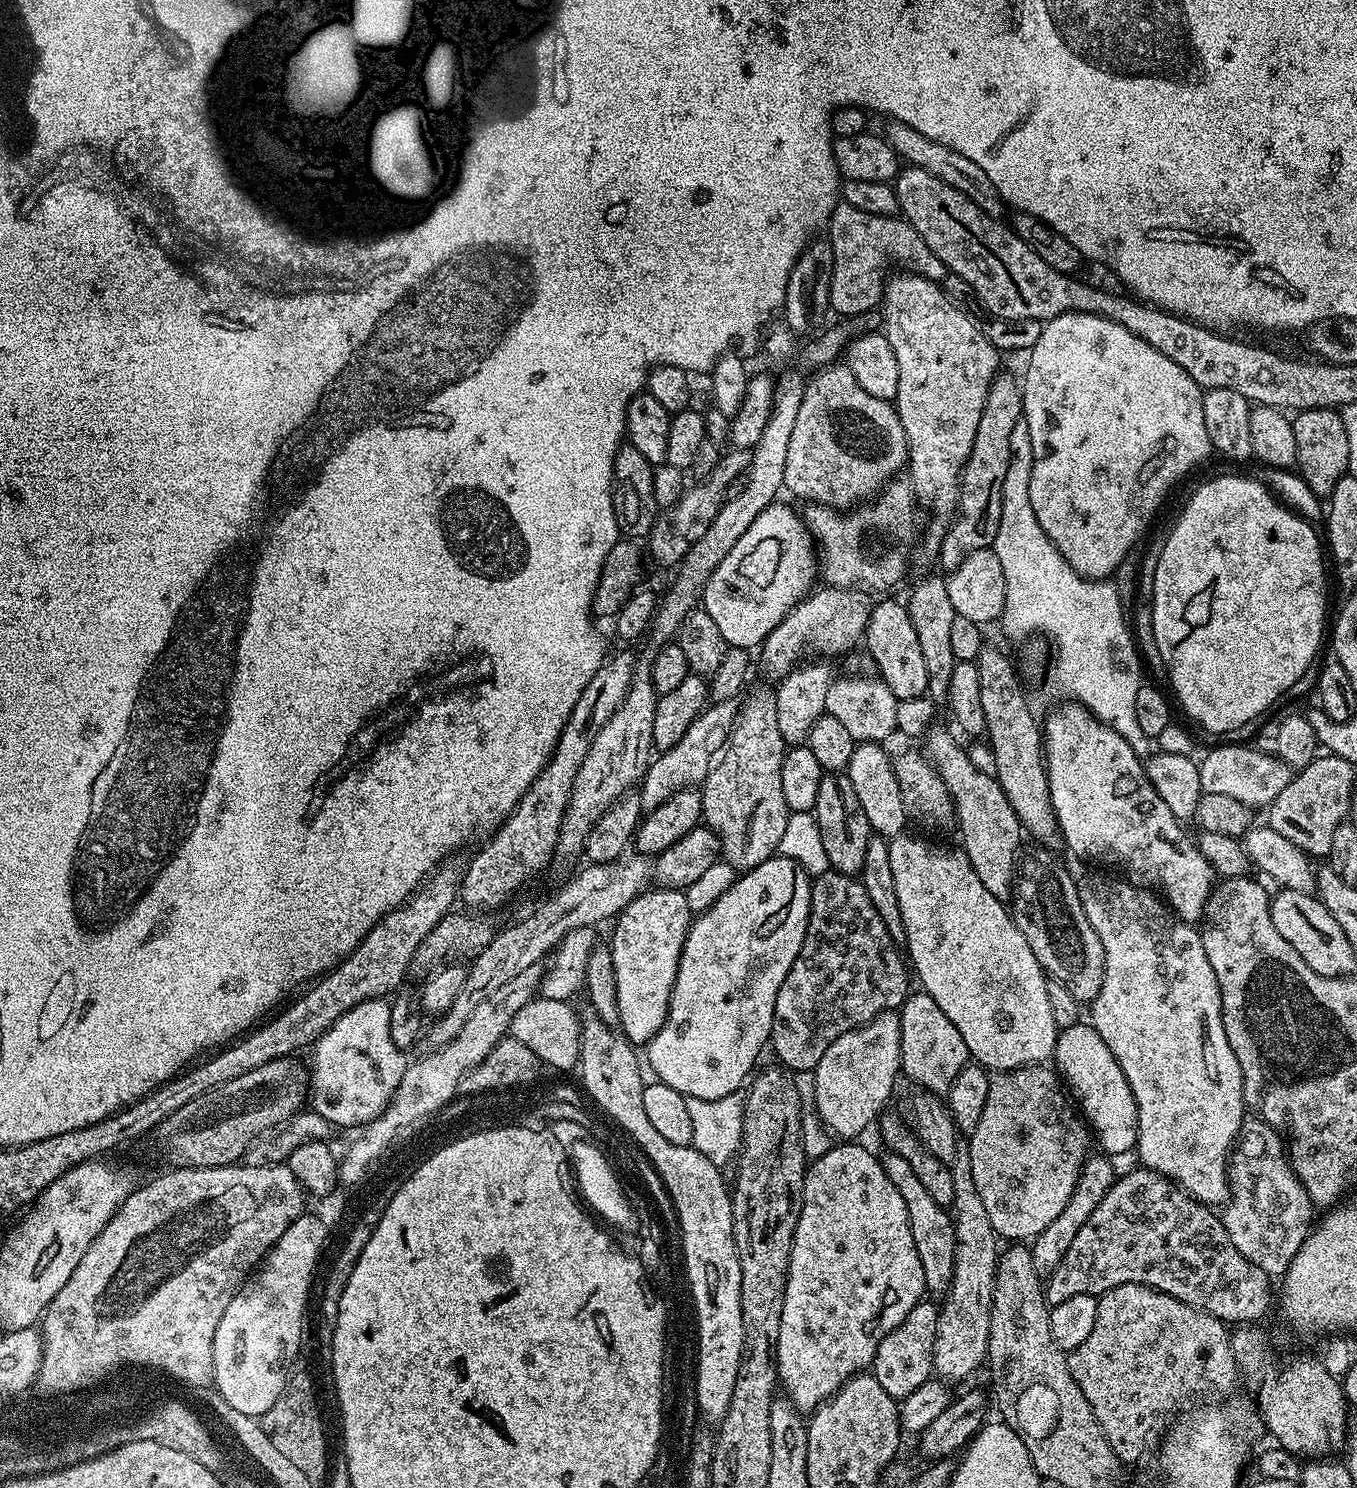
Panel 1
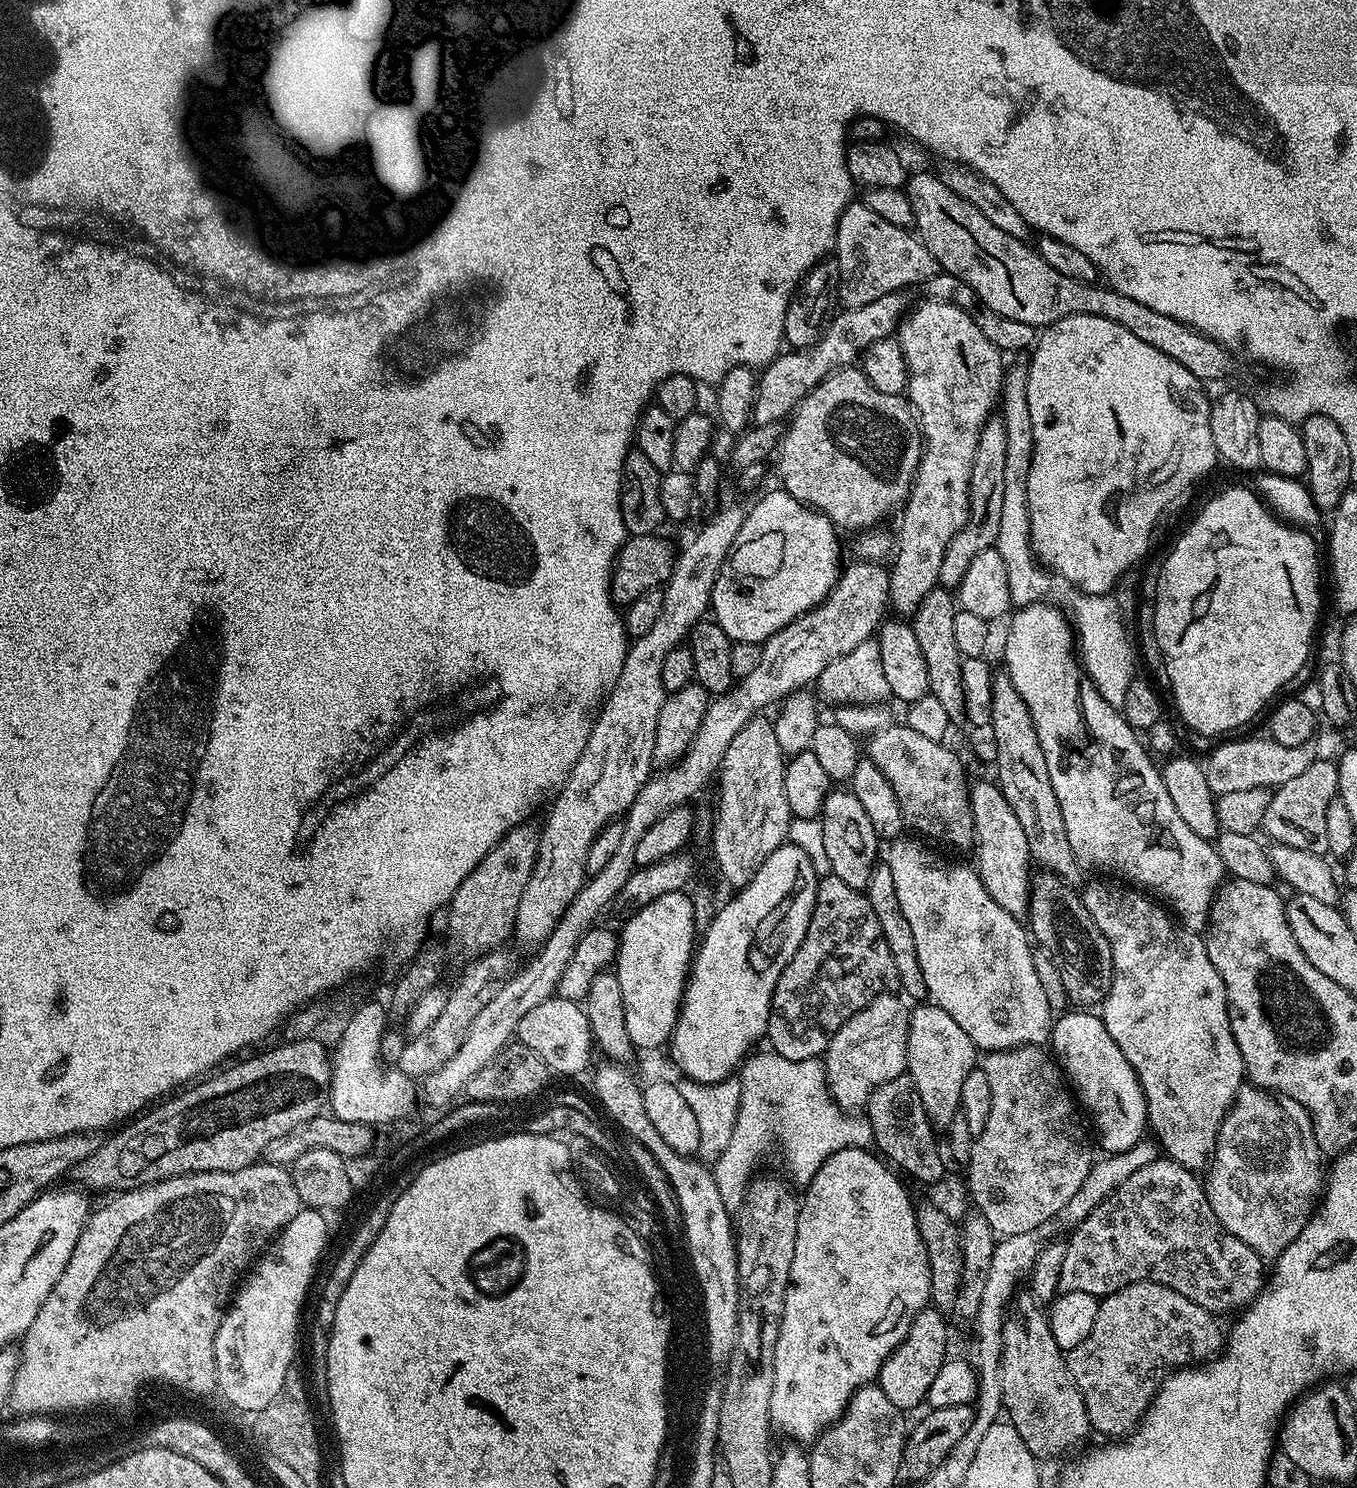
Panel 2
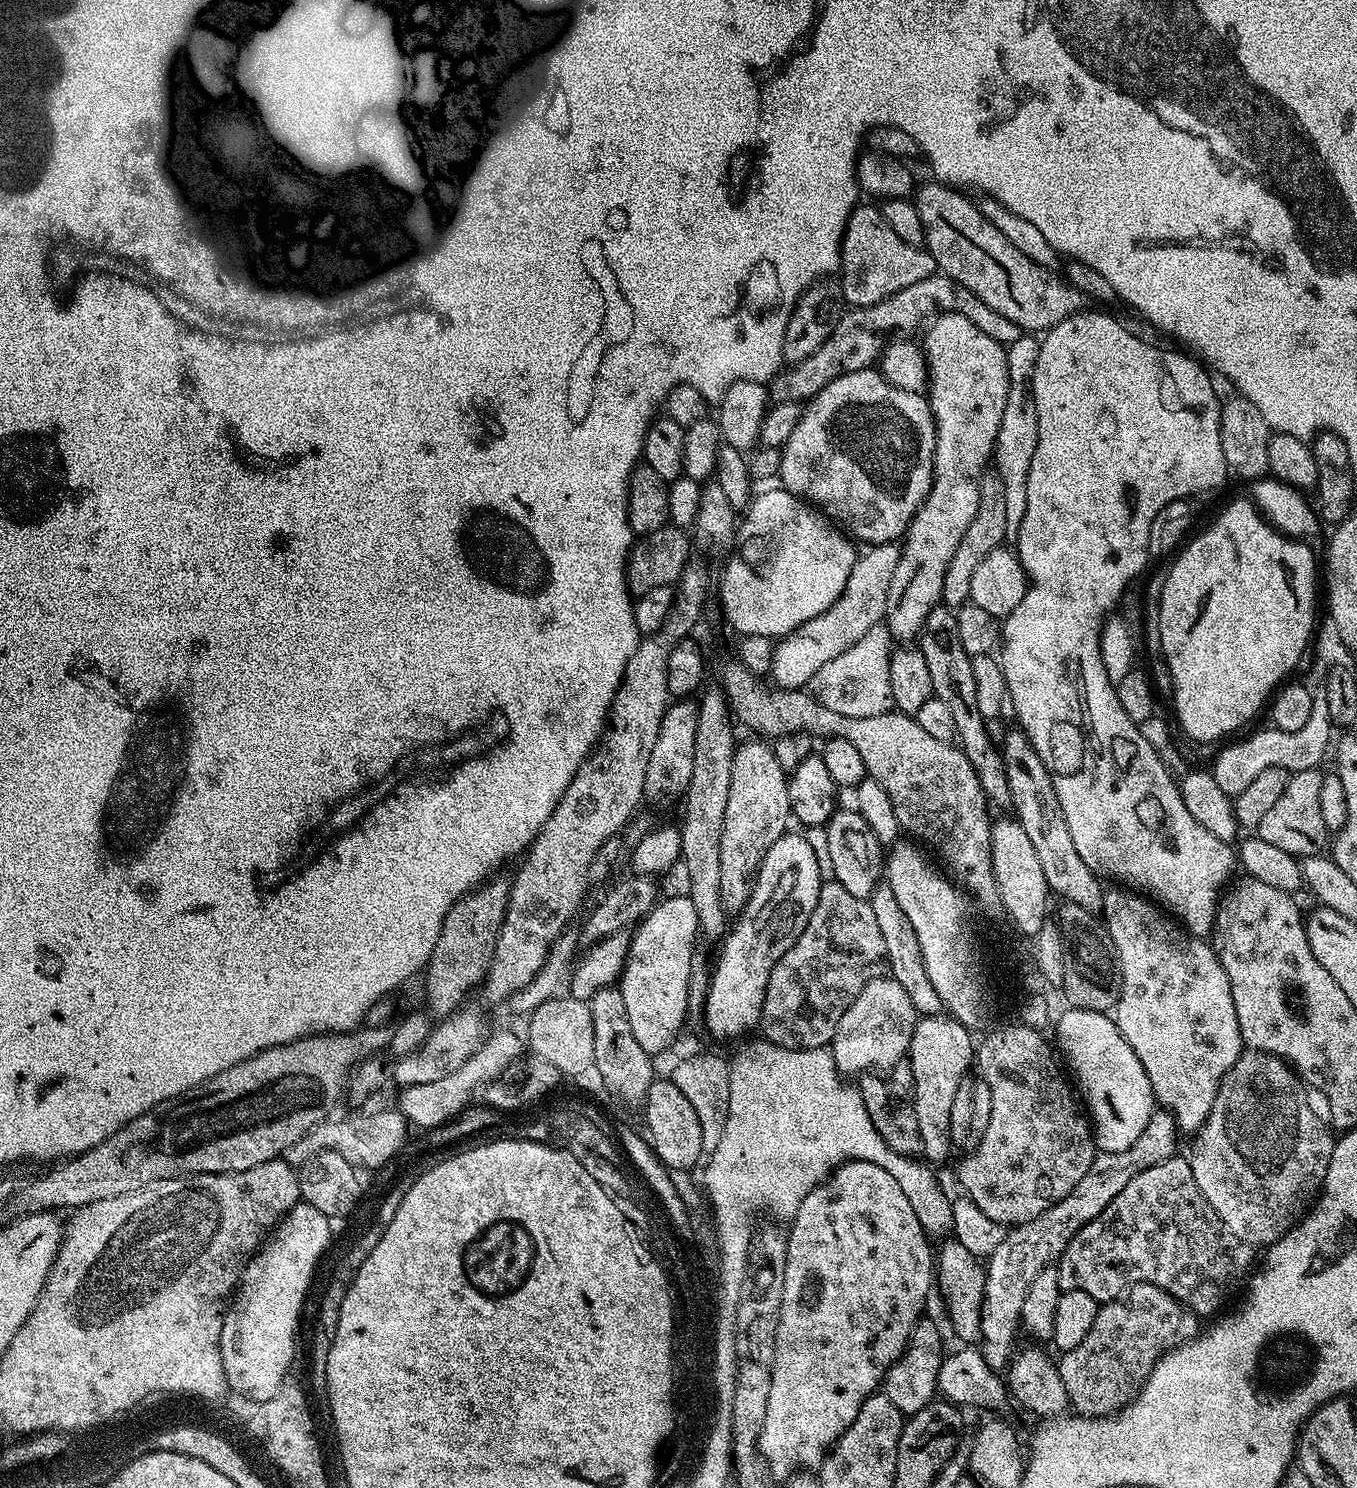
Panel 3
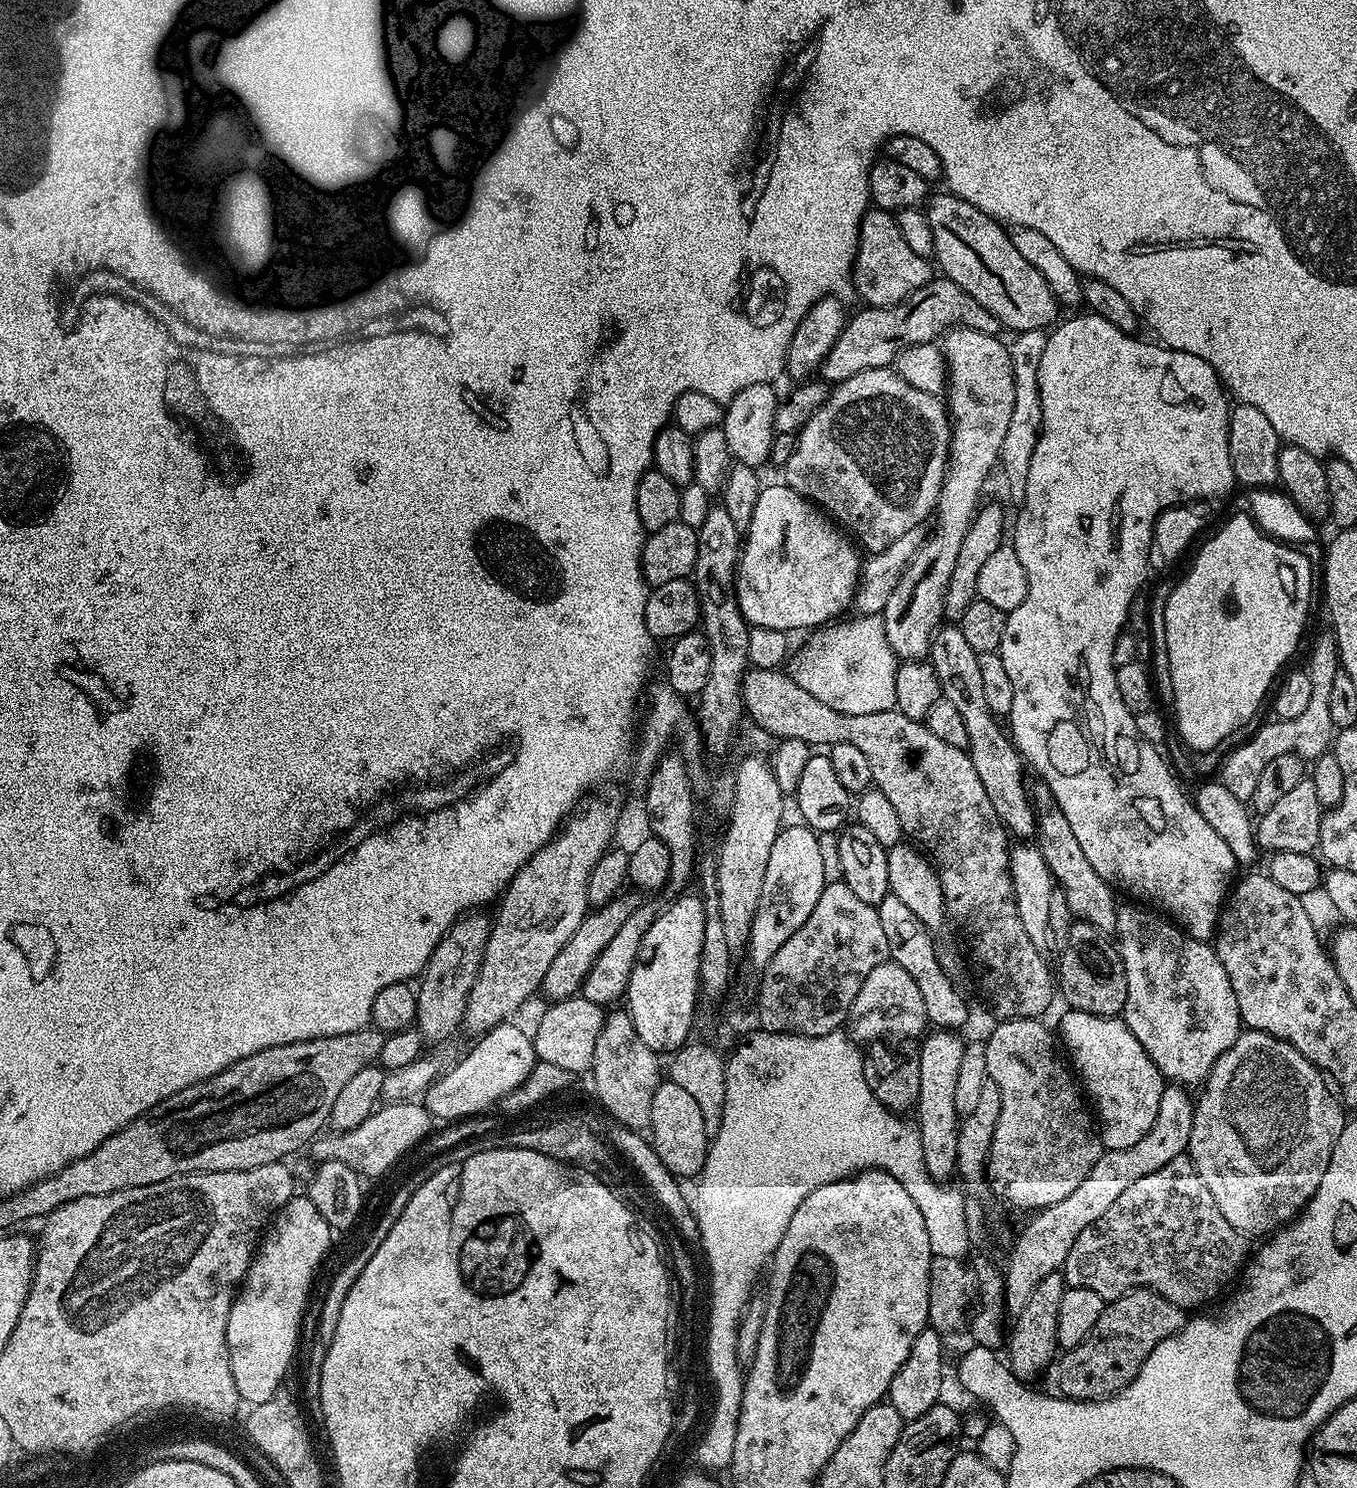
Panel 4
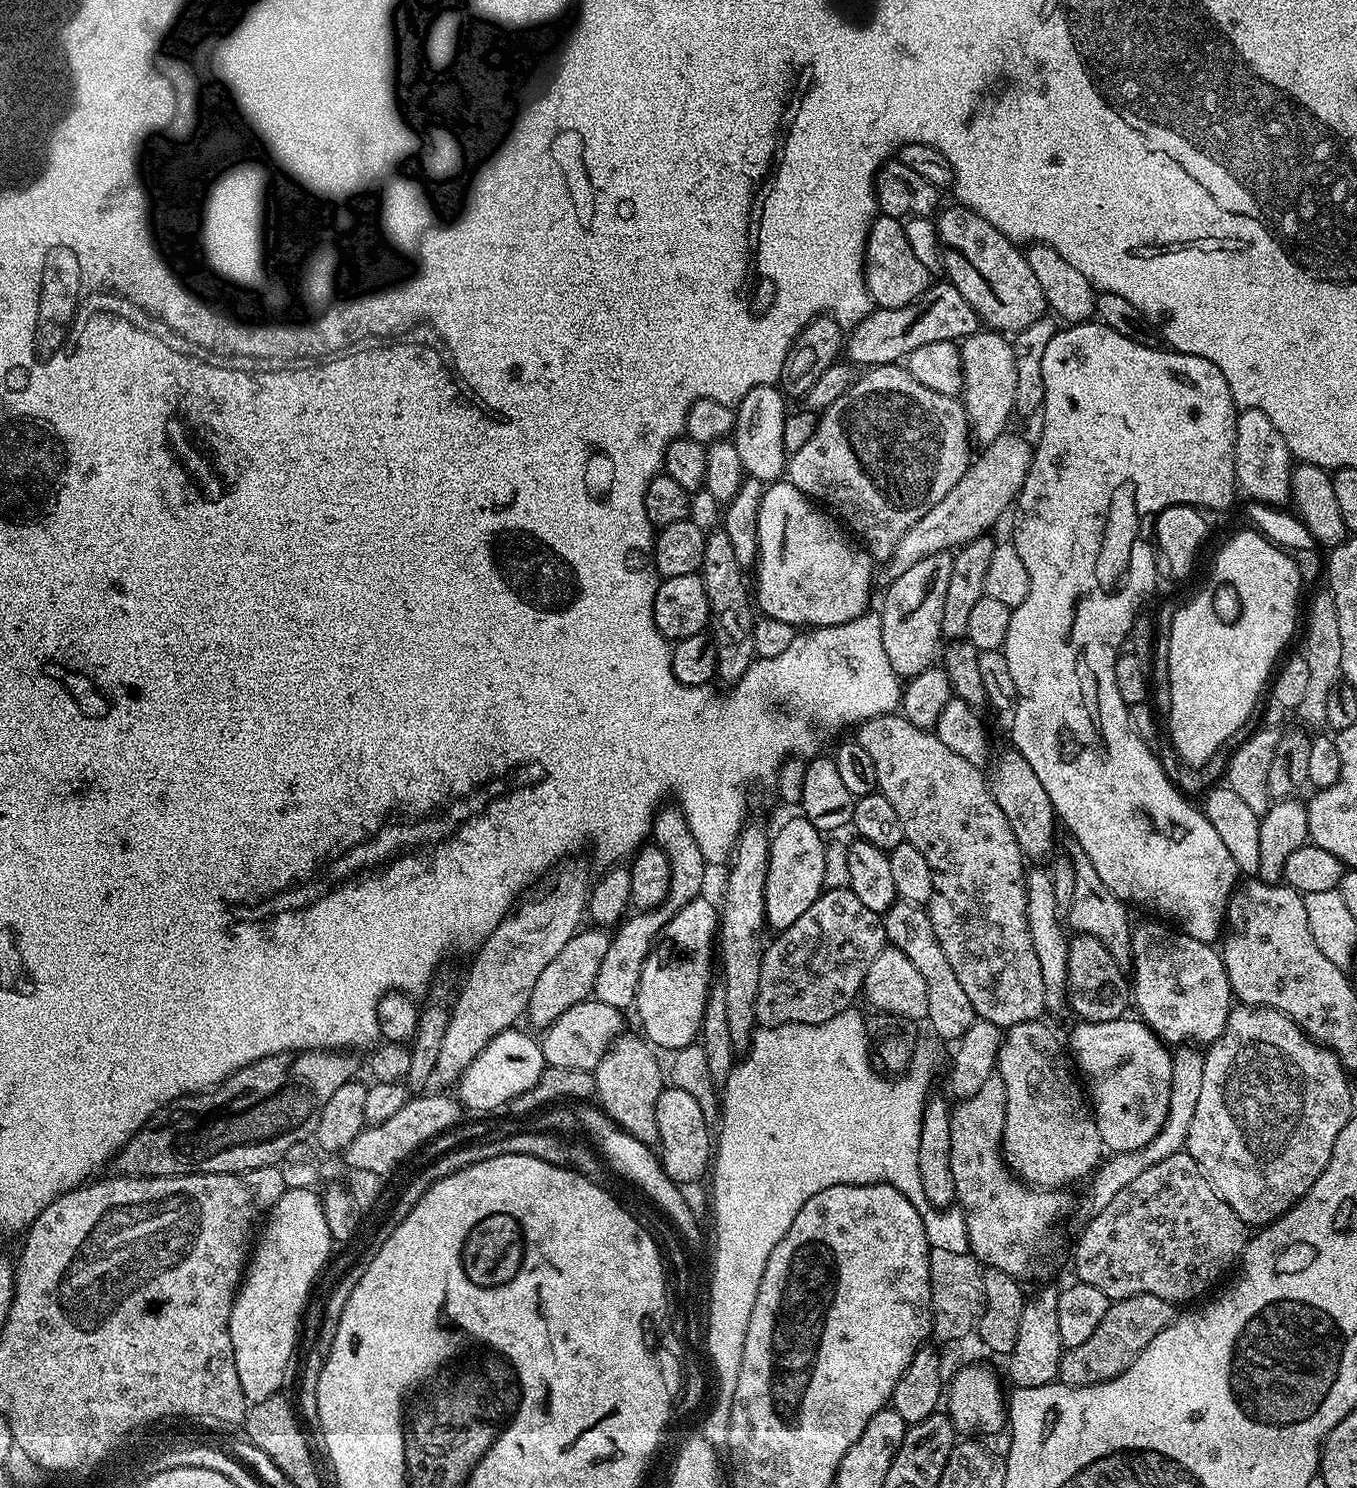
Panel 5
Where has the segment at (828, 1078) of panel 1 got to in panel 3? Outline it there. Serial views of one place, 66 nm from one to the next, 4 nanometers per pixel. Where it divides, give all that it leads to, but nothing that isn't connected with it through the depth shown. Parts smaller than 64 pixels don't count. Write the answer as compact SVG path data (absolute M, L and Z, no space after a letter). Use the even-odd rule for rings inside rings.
M891 975L876 976L862 990L862 994L850 1002L846 1014L838 1018L830 1045L837 1070L845 1077L852 1078L855 1072L868 1074L901 1063L907 1057L917 1019L918 1013L910 994L906 994L906 990Z

